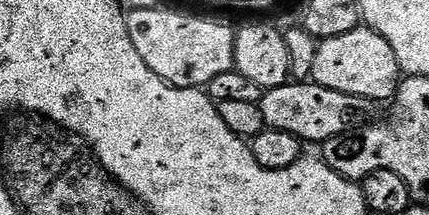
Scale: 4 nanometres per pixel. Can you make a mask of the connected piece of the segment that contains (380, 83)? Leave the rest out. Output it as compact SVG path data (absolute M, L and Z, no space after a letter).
M361 25L350 33L342 33L342 37L330 37L320 43L318 57L314 57L311 82L338 93L357 95L359 99L391 100L402 82L402 72L394 57L394 49L390 49L377 31Z

